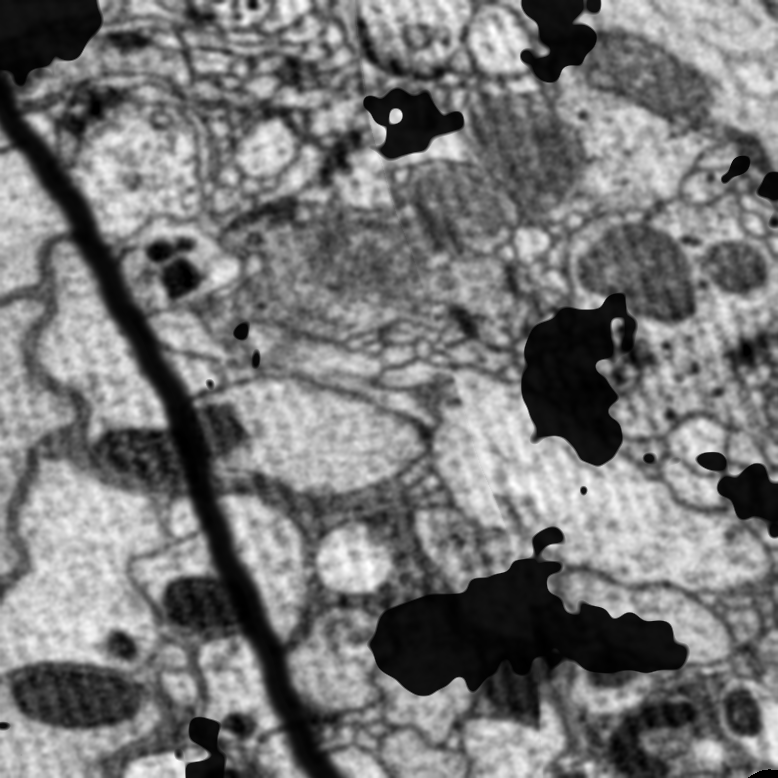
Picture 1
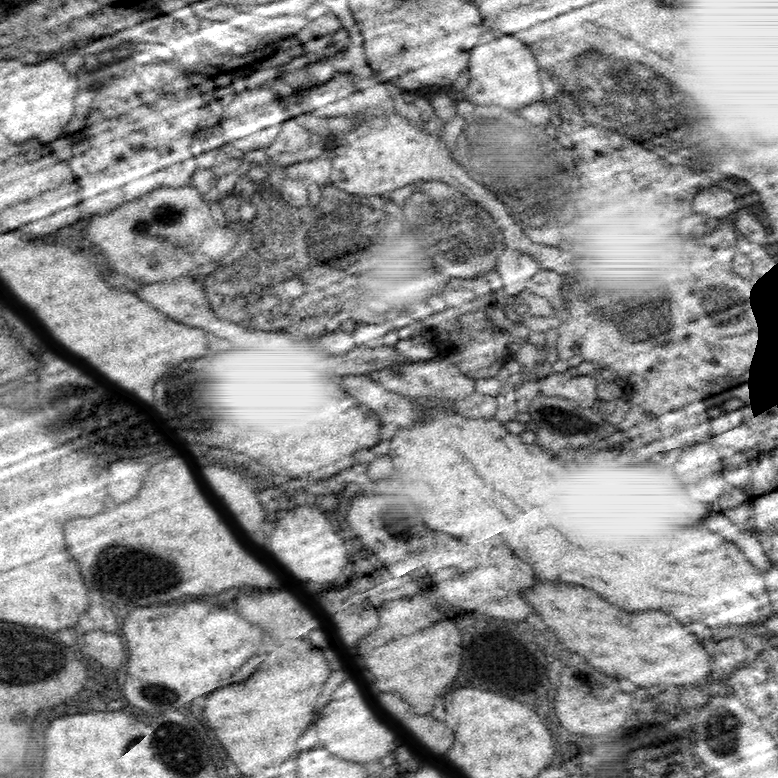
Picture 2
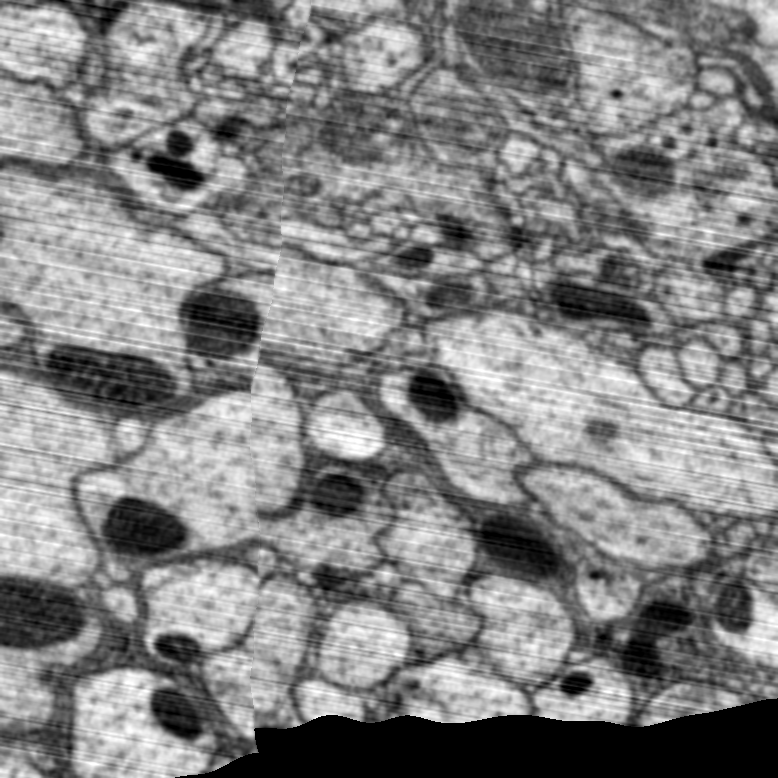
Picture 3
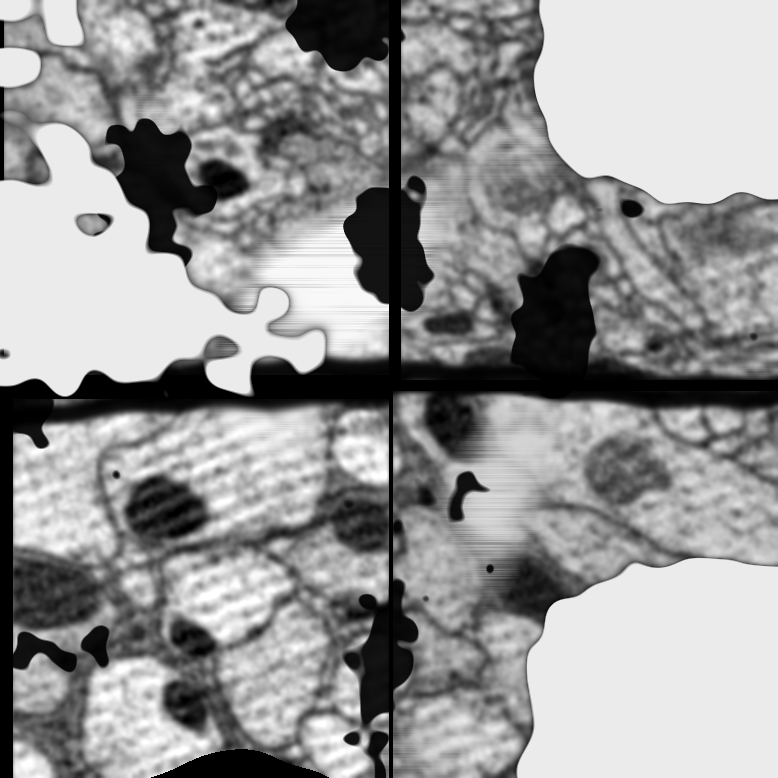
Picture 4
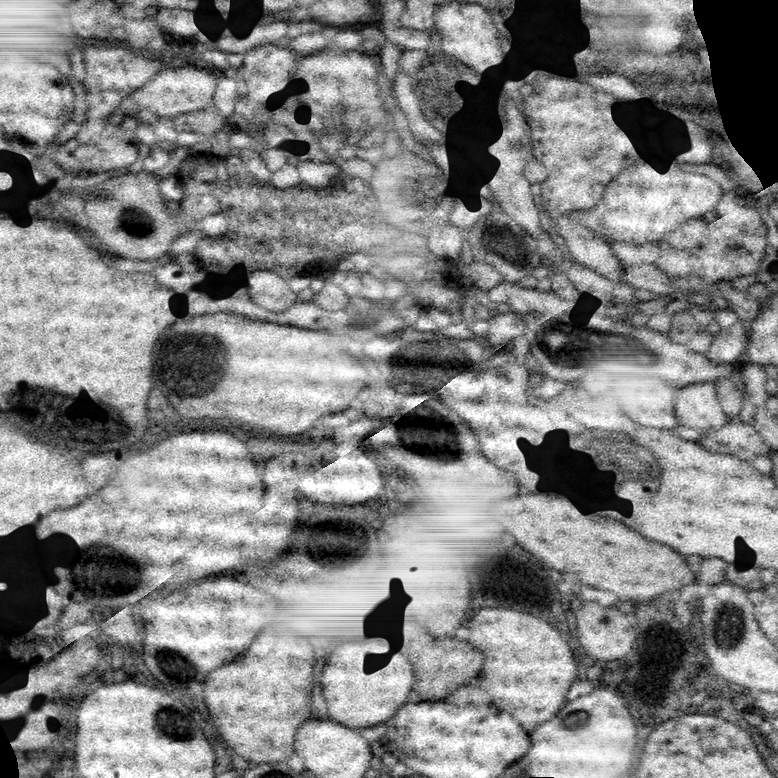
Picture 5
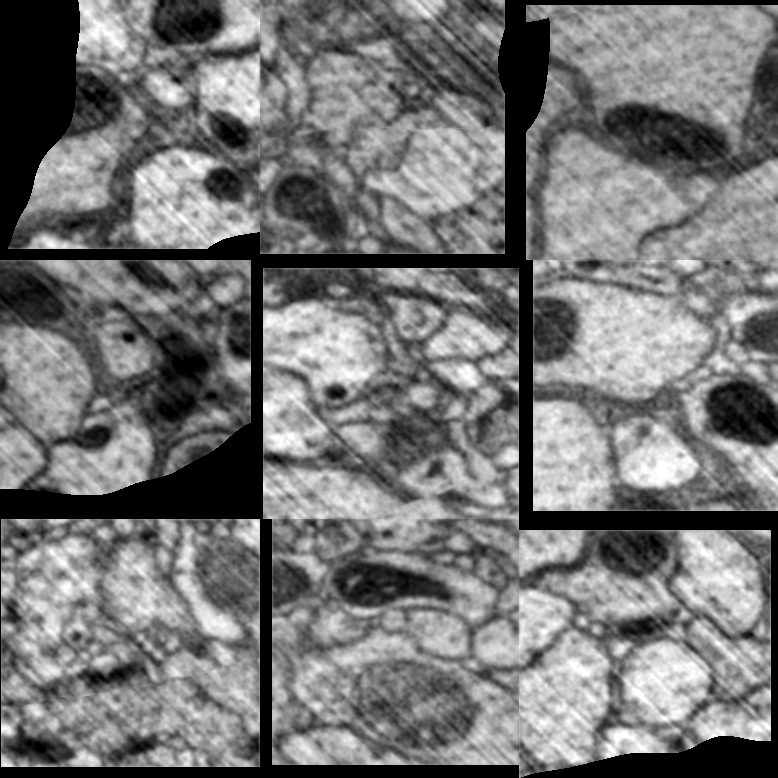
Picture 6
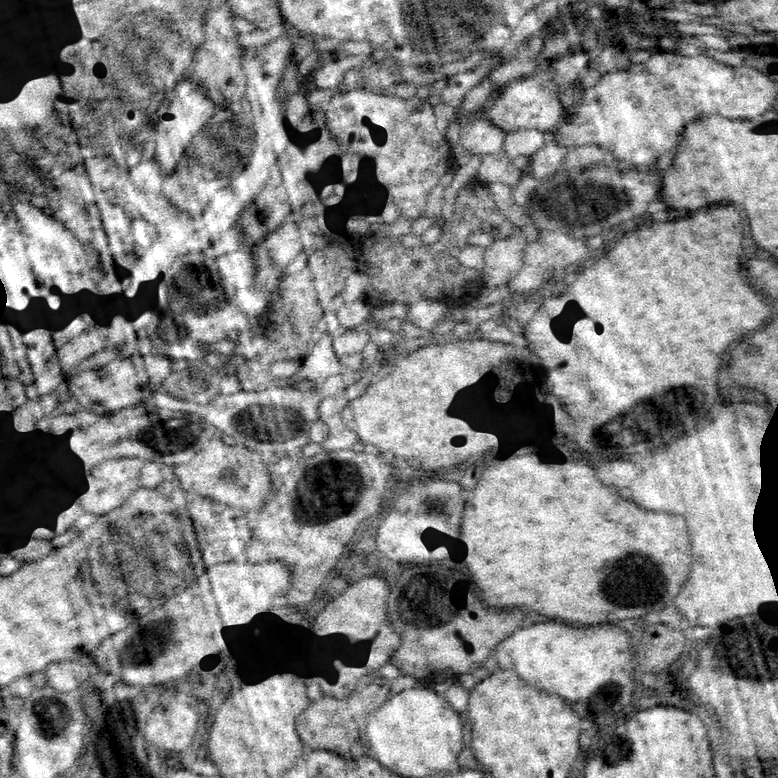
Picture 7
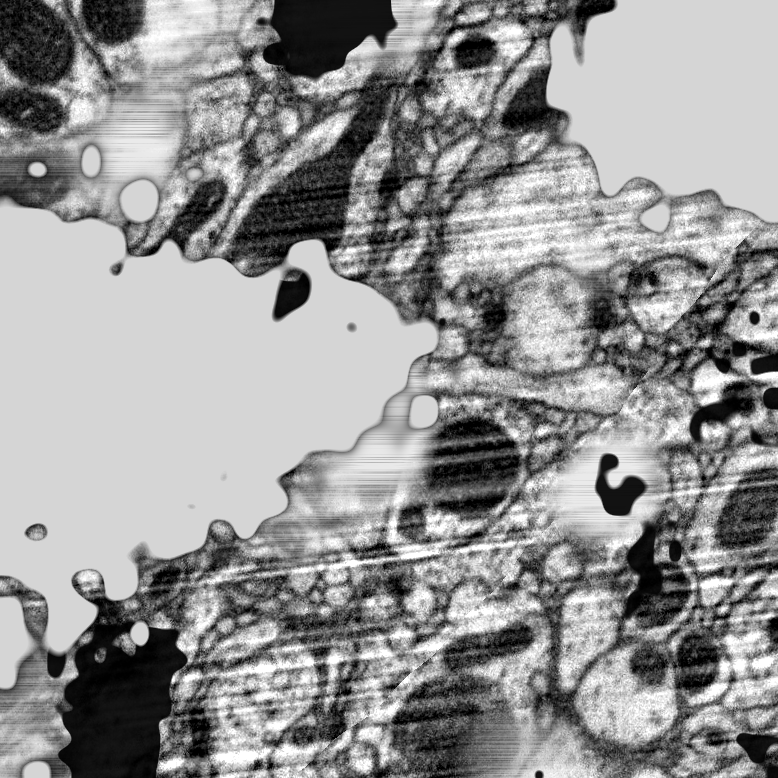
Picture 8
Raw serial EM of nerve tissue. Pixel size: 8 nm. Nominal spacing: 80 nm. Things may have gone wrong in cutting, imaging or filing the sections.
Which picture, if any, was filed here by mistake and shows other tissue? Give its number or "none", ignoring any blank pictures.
8

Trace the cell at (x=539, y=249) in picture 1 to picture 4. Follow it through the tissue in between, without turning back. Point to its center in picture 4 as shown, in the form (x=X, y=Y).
(x=566, y=212)

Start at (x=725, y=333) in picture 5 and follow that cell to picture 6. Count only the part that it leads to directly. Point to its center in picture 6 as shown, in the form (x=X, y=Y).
(x=517, y=593)

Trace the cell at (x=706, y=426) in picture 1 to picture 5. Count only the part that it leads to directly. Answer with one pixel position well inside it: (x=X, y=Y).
(x=697, y=407)

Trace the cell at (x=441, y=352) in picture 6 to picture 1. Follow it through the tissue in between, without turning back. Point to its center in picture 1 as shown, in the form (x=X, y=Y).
(x=270, y=146)

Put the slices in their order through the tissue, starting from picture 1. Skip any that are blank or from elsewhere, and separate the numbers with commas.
1, 2, 3, 4, 5, 6, 7

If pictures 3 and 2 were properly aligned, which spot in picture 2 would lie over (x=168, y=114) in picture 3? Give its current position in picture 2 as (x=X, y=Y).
(x=161, y=183)

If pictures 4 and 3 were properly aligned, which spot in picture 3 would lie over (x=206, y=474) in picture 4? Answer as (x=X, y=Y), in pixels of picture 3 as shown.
(x=176, y=496)

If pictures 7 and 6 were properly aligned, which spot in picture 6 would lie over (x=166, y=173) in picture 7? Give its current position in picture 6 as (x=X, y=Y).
(x=277, y=79)

